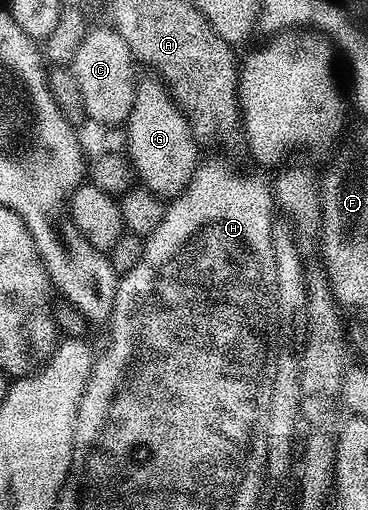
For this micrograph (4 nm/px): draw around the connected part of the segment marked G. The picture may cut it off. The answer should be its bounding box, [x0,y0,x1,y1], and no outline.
[126,79,198,198]

